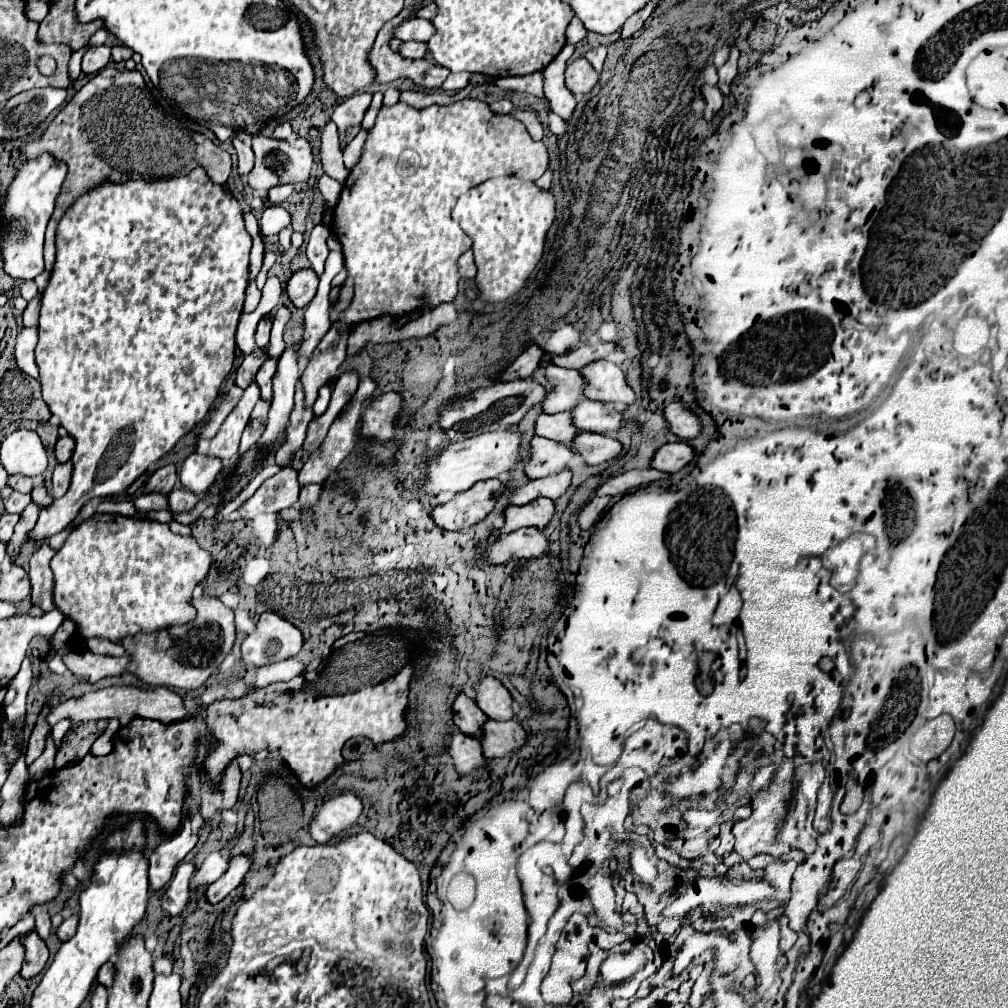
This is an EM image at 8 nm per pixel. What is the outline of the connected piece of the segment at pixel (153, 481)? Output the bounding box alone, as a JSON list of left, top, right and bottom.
[145,464,177,494]

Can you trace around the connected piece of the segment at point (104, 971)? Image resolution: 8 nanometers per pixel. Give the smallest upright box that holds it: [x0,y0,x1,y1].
[99,962,115,988]

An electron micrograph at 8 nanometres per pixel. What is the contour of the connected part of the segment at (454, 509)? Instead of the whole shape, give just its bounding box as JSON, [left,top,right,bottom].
[431,480,507,530]

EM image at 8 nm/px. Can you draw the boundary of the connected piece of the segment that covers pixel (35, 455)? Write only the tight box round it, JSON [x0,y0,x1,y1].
[1,430,47,476]

